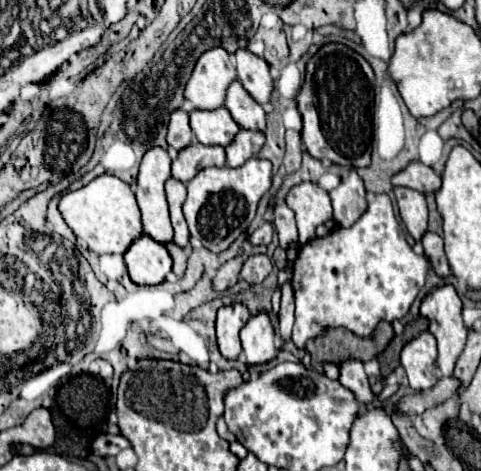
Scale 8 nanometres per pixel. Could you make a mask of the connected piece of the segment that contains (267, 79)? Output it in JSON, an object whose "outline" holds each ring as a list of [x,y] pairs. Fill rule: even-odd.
{"outline":[[[238,50],[234,56],[238,64],[240,84],[248,90],[248,94],[258,104],[268,104],[272,94],[272,76],[270,76],[266,60],[258,58],[250,50]]]}

